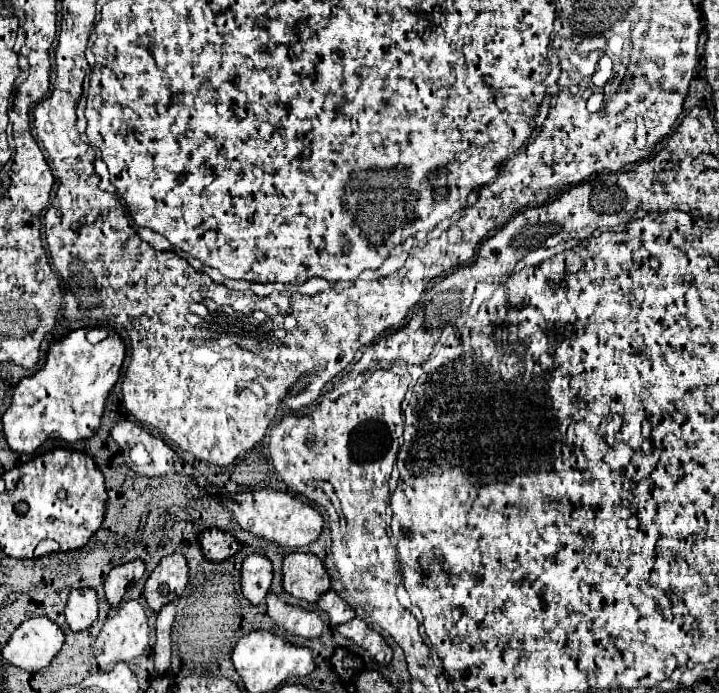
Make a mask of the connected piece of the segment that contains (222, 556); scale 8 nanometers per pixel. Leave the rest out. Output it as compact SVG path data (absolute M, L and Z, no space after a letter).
M207 529L201 535L201 551L205 553L207 561L225 561L233 557L241 549L241 543L231 533L219 531L219 529Z

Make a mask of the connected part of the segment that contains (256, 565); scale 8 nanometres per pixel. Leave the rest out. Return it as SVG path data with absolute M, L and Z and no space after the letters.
M249 555L241 567L241 589L243 597L251 605L259 605L271 585L271 561L263 555Z

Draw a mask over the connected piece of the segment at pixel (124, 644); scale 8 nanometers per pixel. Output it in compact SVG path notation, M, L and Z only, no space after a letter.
M123 601L121 611L107 619L97 641L95 659L99 669L111 669L119 661L139 657L149 645L149 627L145 609L137 601Z

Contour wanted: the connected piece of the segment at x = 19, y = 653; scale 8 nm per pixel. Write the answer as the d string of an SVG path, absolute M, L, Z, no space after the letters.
M47 617L23 621L1 651L1 659L25 671L39 671L59 653L65 637L57 623Z

